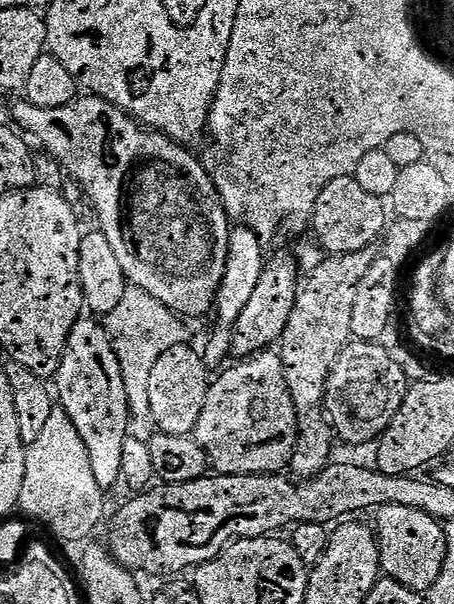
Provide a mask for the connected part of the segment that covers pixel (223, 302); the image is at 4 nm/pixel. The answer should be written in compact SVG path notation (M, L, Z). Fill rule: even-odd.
M247 225L235 226L228 237L228 251L226 273L223 274L223 283L216 293L214 309L216 323L208 337L205 347L202 347L205 366L210 371L221 368L227 358L231 356L233 329L236 327L237 319L241 316L246 304L251 300L251 296L258 289L259 278L264 272L266 254L262 249L263 240L255 230ZM237 227L237 228L236 228Z

